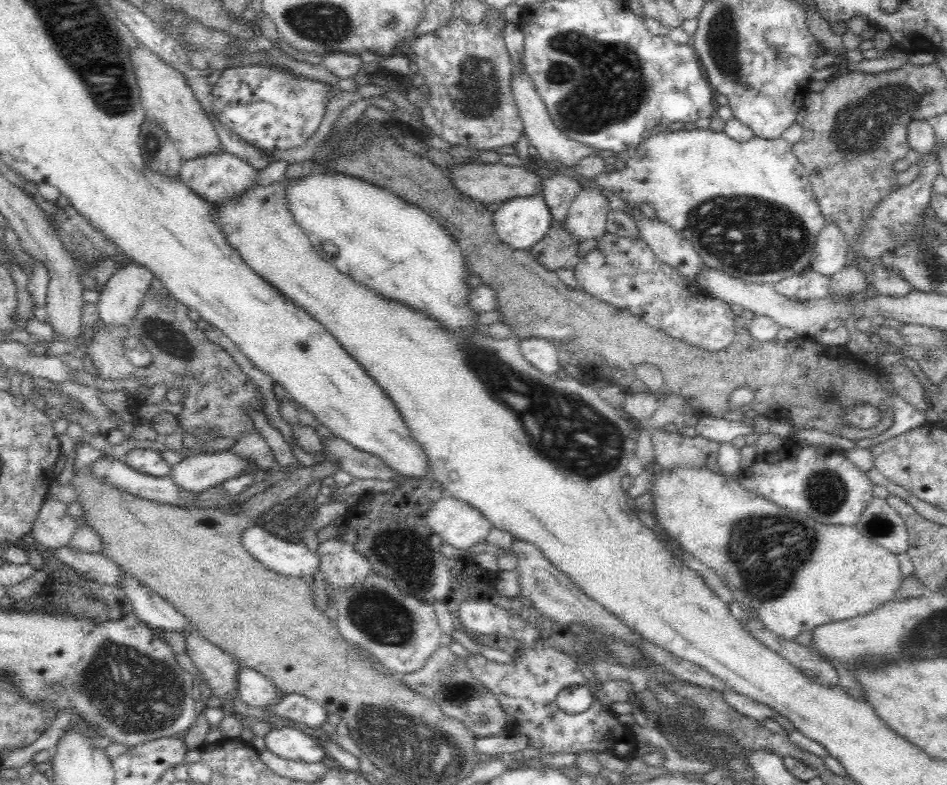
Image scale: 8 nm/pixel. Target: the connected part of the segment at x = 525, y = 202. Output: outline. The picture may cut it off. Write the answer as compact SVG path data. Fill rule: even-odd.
M542 192L505 200L493 212L494 228L500 242L514 250L529 250L554 224Z

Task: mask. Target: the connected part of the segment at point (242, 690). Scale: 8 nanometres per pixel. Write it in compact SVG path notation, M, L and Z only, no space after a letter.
M242 667L238 672L239 699L256 708L278 702L280 692L277 686L257 670Z

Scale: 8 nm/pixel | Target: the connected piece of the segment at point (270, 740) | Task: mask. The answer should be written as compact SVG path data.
M274 727L264 739L266 748L270 752L288 760L322 762L327 756L326 750L319 745L317 739L294 728Z

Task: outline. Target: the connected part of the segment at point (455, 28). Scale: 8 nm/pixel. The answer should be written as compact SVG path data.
M457 13L455 17L449 20L449 23L445 25L436 27L432 32L426 34L420 34L416 36L412 42L412 49L414 51L411 56L412 60L416 62L418 66L418 72L422 74L425 78L425 85L430 89L430 102L421 109L421 116L423 117L423 122L434 135L438 135L451 145L462 145L468 144L474 149L481 150L491 150L502 146L516 145L519 139L525 133L523 121L519 114L518 106L516 105L512 89L510 89L510 82L512 82L512 61L510 61L510 53L506 49L506 43L504 43L504 27L506 26L506 19L502 17L497 23L488 23L486 19L482 19L480 22L469 23L466 19L462 19L460 14Z

